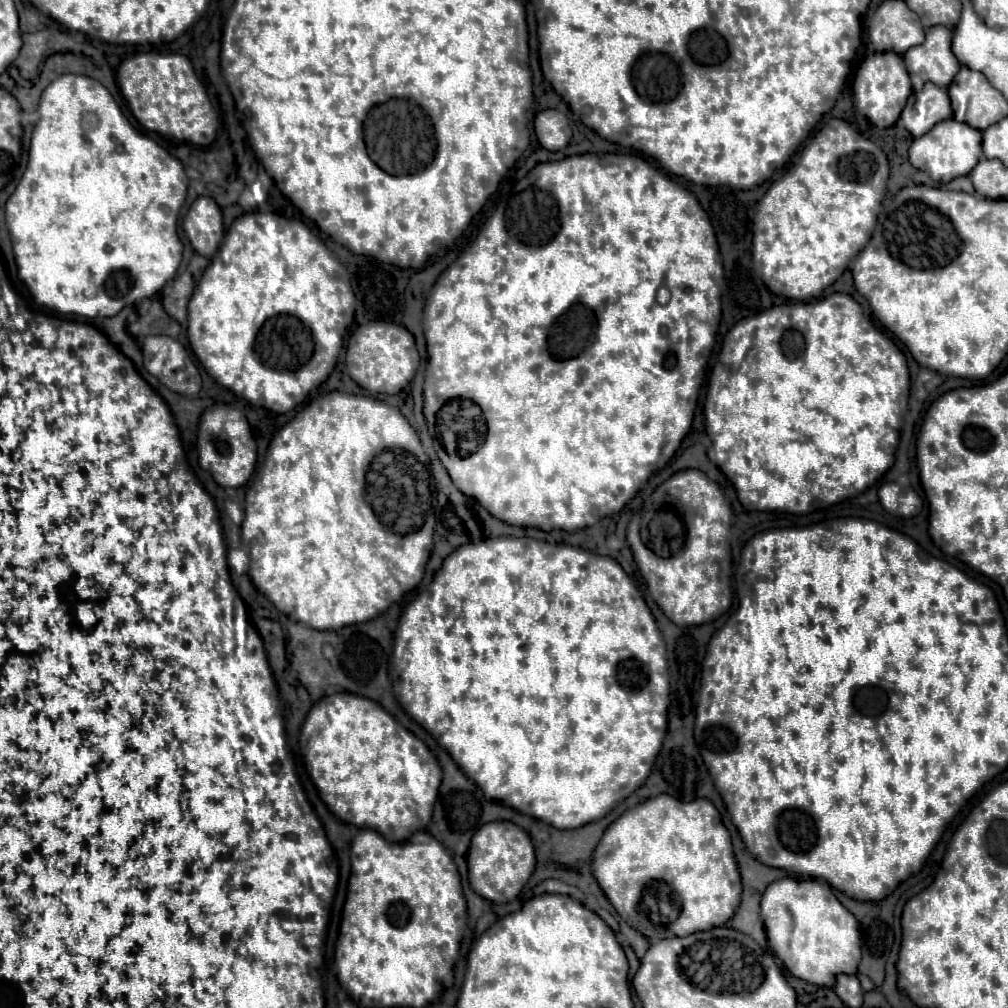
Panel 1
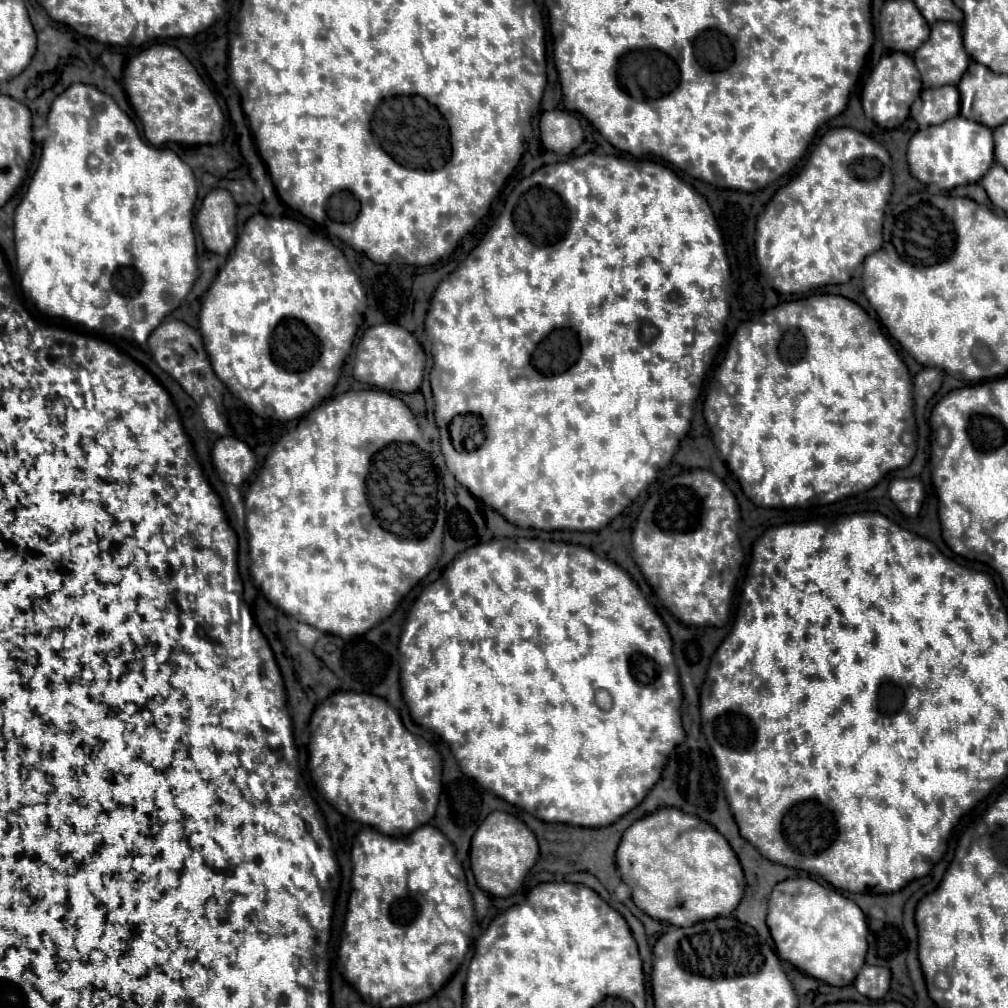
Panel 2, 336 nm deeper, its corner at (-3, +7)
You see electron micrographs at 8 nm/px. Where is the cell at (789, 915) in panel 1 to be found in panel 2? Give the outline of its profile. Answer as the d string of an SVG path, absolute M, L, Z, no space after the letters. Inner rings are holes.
M814 879L780 881L768 899L766 925L784 961L828 985L850 985L864 965L868 949L866 915L852 899L822 887Z

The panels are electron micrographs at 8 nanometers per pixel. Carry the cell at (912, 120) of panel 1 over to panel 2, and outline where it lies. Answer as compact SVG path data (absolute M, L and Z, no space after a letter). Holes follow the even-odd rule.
M954 85L924 89L916 99L916 103L912 105L912 117L920 125L944 123L944 119L952 119L952 115L958 113L960 113L960 95Z

